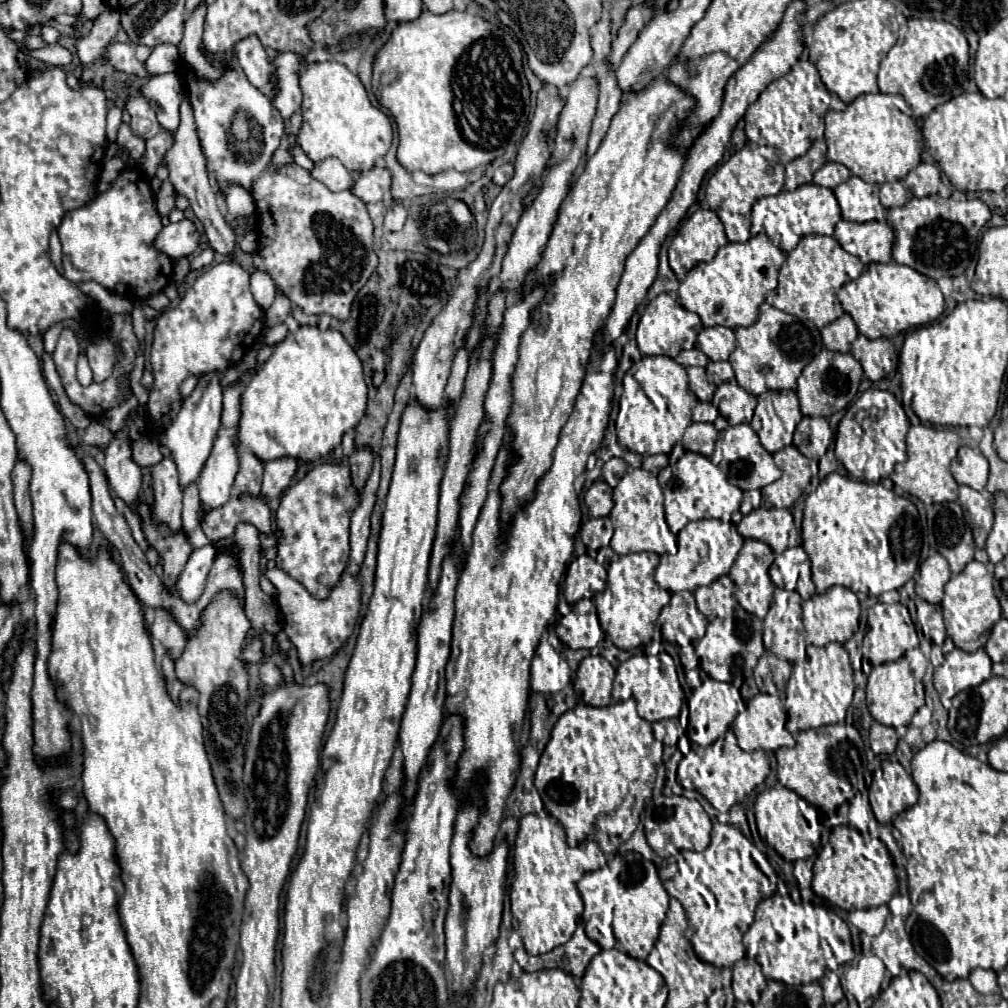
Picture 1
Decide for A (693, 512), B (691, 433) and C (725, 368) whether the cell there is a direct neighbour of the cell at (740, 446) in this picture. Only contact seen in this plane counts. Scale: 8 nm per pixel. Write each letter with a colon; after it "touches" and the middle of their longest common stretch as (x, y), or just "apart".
A: touches (725, 474)
B: touches (714, 444)
C: apart

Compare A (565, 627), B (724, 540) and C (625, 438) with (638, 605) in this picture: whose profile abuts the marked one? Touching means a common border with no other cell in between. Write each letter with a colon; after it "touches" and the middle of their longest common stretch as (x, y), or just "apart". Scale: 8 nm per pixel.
A: touches (598, 618)
B: touches (667, 589)
C: apart

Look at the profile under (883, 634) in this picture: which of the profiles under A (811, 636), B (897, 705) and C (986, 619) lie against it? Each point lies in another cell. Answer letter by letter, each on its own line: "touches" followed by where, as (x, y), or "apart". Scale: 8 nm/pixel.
A: touches (857, 627)
B: touches (882, 663)
C: apart

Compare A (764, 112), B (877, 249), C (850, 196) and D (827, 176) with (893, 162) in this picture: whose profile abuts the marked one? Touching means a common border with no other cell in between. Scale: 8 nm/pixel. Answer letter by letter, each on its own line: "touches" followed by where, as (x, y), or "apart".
A: touches (823, 122)
B: apart
C: touches (865, 179)
D: touches (843, 164)

